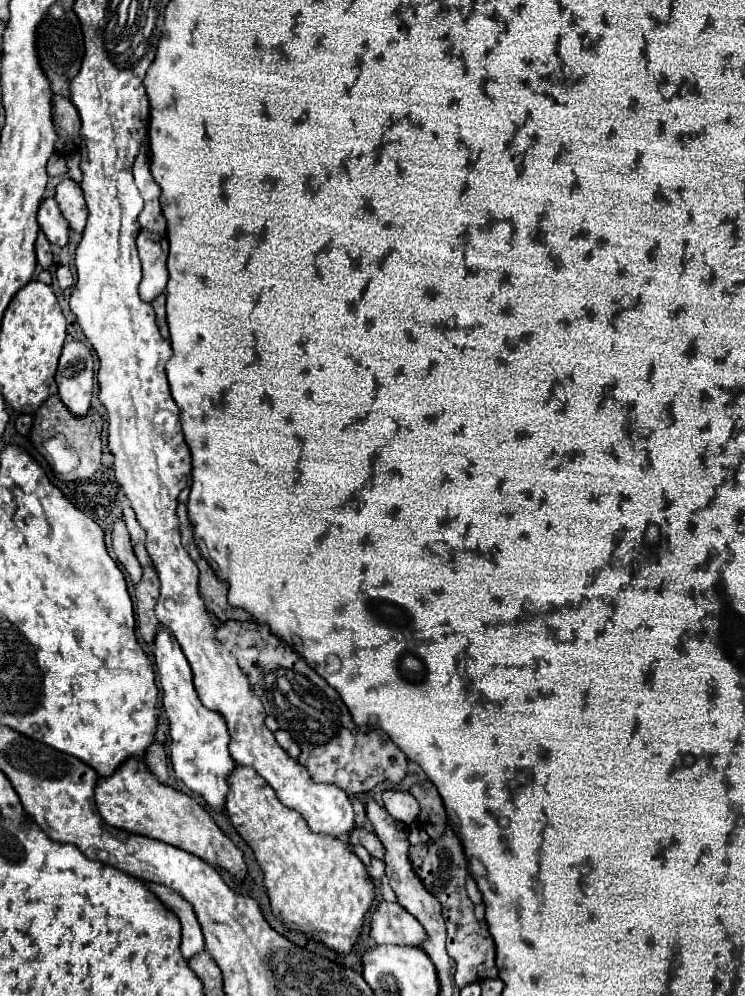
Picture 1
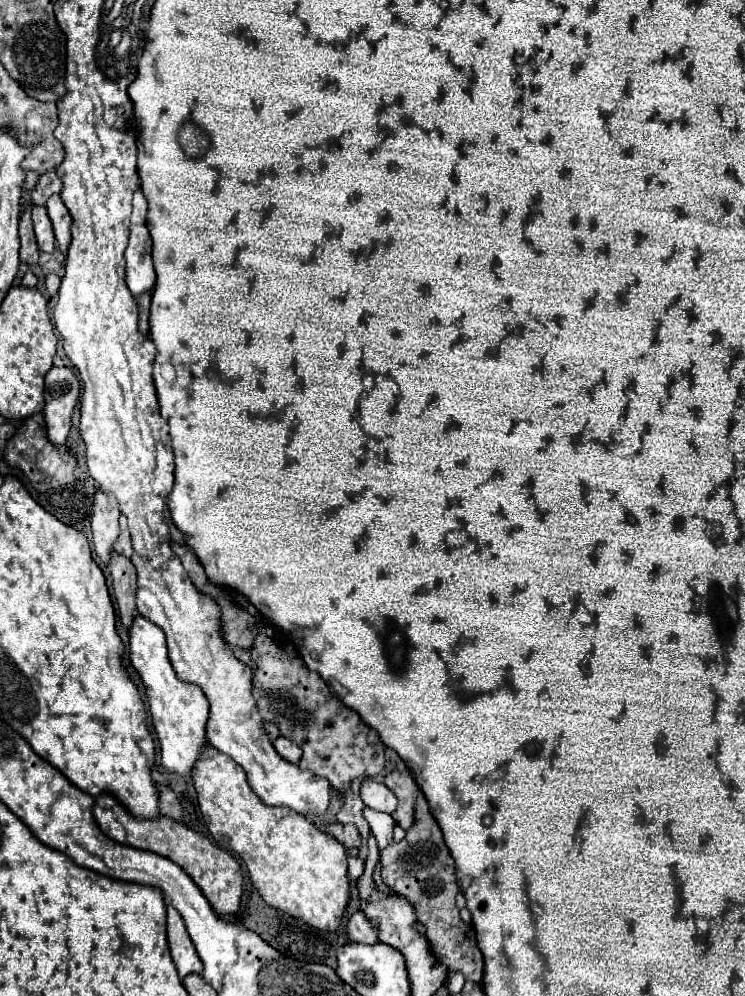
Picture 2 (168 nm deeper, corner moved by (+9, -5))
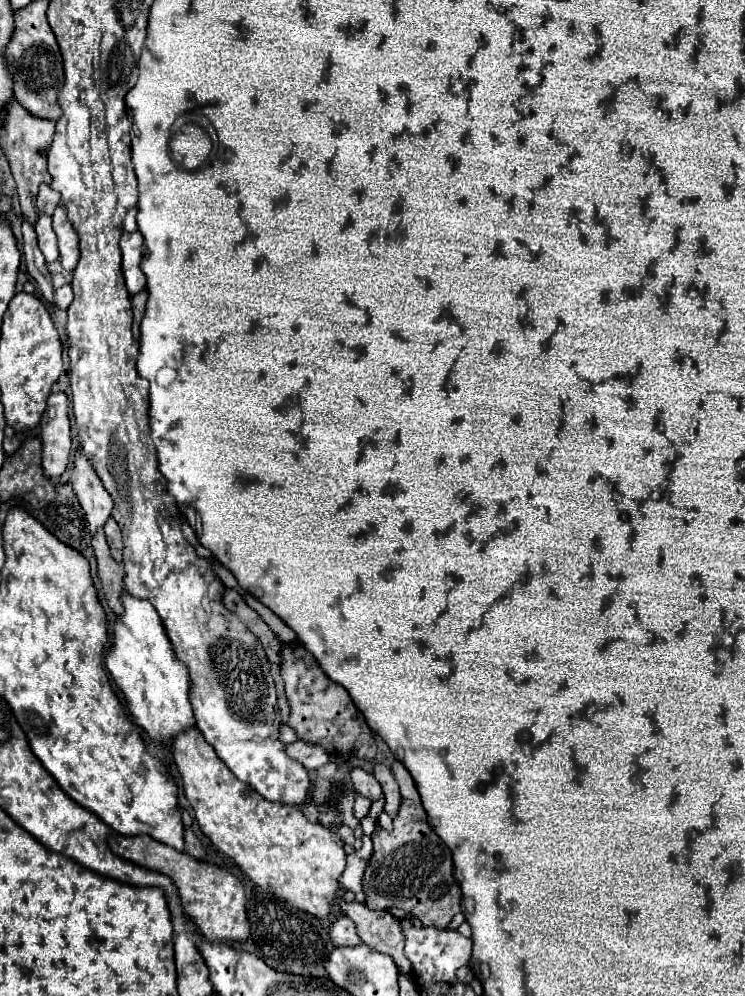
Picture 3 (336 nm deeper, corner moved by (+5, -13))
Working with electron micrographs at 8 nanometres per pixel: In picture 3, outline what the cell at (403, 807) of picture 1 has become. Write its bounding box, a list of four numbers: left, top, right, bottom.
[351,768,385,800]

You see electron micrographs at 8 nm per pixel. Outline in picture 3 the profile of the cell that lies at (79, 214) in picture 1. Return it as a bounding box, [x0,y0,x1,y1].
[53,206,79,272]

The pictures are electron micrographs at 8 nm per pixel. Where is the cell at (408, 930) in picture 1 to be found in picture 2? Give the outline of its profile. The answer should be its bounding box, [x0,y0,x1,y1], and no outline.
[347,912,377,944]

